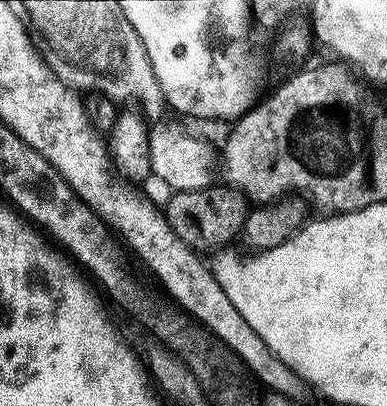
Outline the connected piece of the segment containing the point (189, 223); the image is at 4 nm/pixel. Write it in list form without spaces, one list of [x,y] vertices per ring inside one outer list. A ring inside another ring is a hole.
[[[216,183],[204,189],[180,189],[170,194],[165,204],[169,227],[179,236],[180,242],[196,251],[211,249],[242,230],[249,212],[249,202],[242,189],[230,183]],[[223,184],[223,185],[222,185]]]

